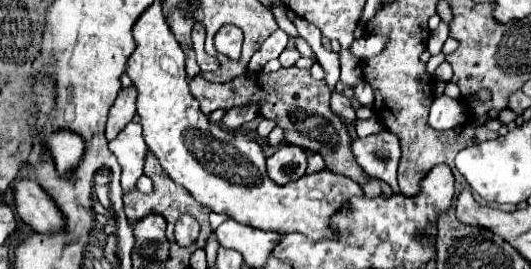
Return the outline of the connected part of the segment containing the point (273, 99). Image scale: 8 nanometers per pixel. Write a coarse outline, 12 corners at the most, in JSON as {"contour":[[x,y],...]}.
{"contour":[[308,68],[246,72],[190,90],[208,116],[260,104],[286,142],[322,154],[326,170],[360,186],[330,88]]}

